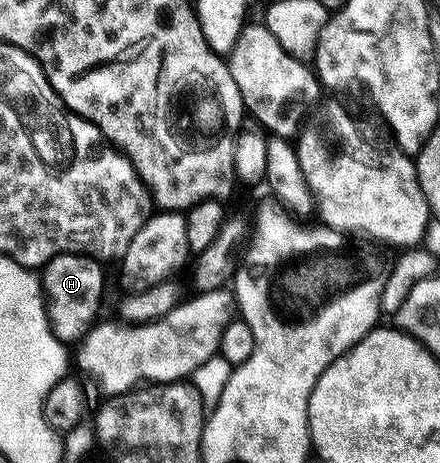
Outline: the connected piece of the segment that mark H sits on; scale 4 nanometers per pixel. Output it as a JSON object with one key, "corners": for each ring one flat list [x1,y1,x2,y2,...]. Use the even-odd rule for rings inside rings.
{"corners":[[66,252,60,256,54,256,48,264,43,265,41,279,47,302,47,316,51,319,51,328,55,332,55,336,64,346,71,346,71,343,74,345,76,342,82,341,96,323,95,315,98,314,99,303,103,300,103,268,104,265,95,257,81,256,78,252]]}

